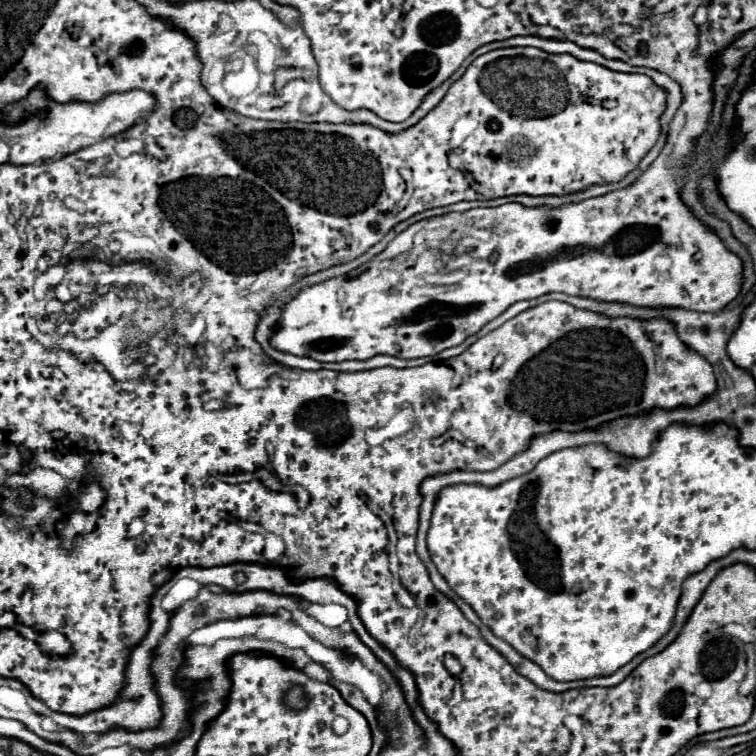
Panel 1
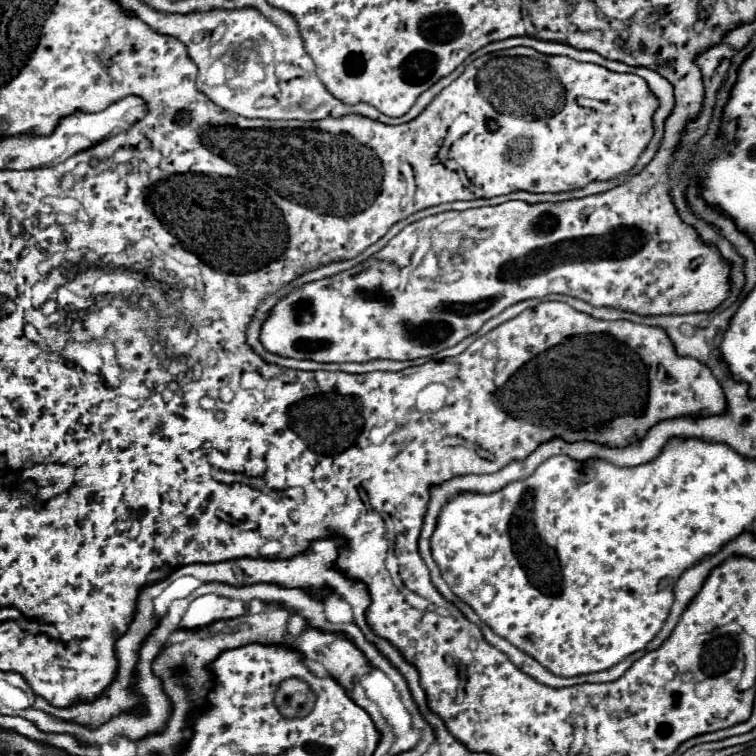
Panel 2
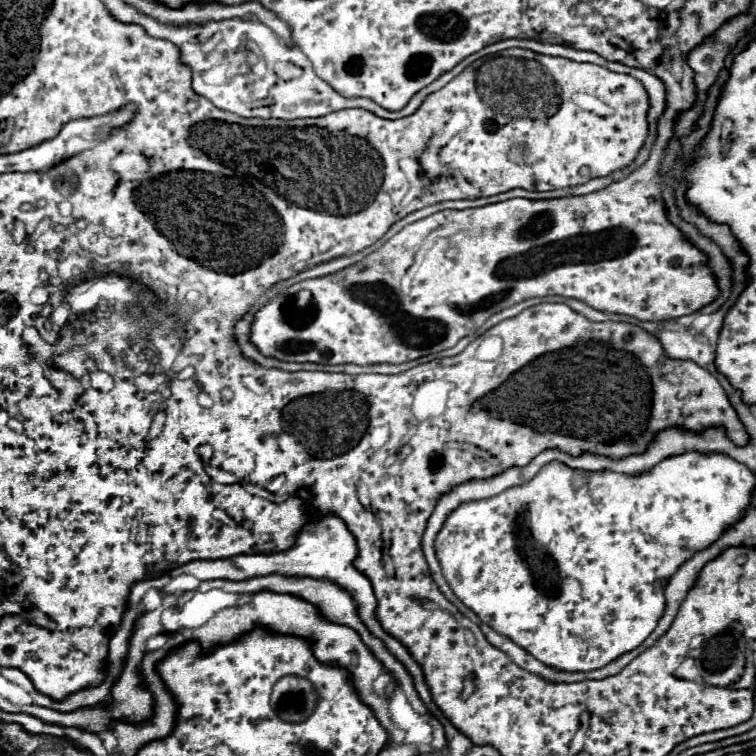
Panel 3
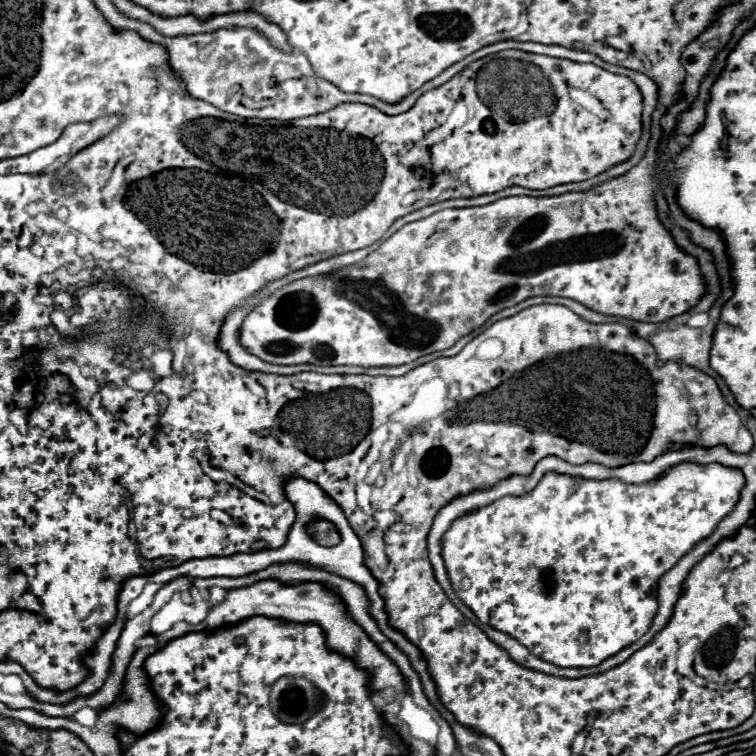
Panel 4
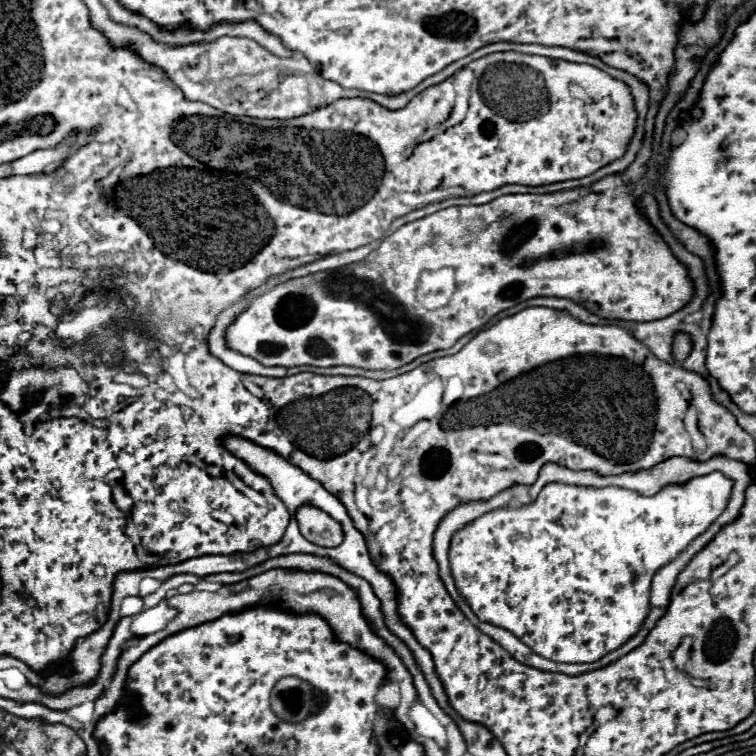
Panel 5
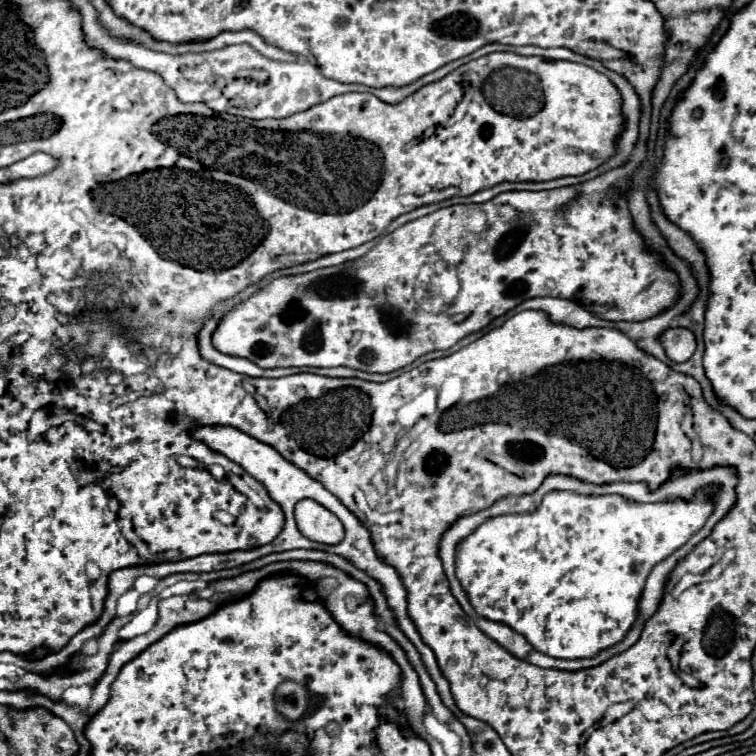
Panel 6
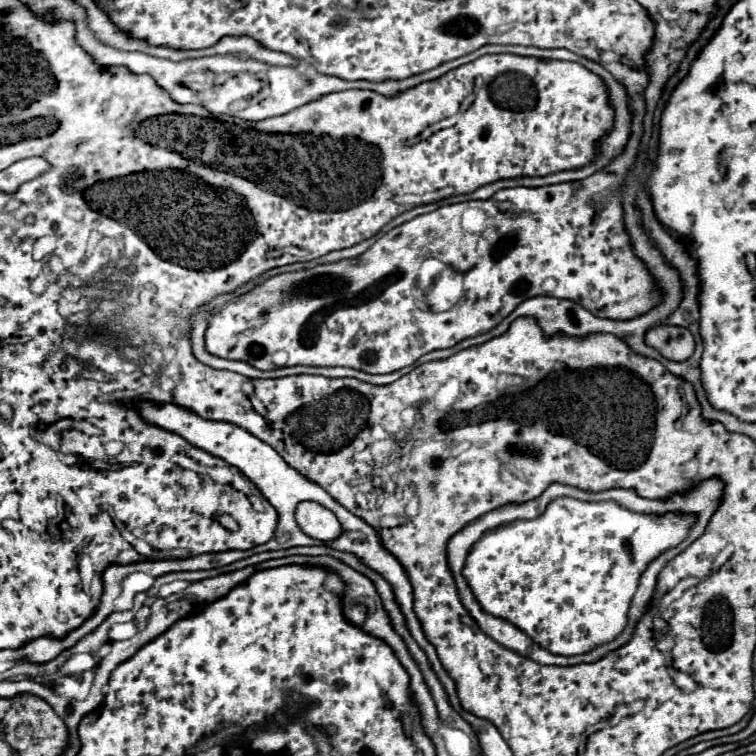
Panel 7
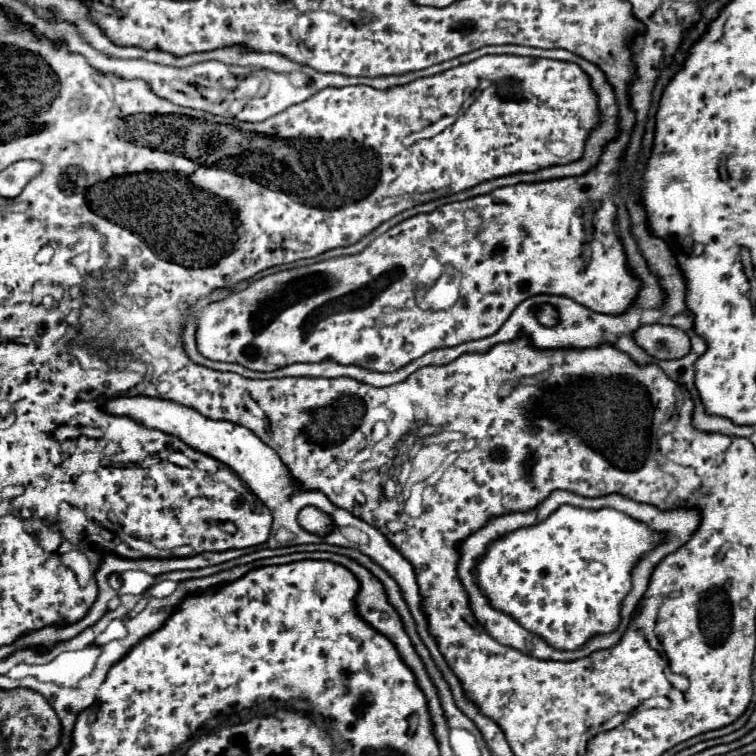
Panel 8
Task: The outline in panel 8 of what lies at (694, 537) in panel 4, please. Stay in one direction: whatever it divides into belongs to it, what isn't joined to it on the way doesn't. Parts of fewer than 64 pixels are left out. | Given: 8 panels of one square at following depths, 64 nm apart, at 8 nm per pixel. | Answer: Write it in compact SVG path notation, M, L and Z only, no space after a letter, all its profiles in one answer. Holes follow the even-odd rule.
M560 506L544 522L516 530L492 542L476 566L476 578L494 608L516 618L524 628L544 638L550 646L574 650L594 634L616 630L620 622L620 602L632 586L630 572L638 558L656 544L660 544L660 534L618 510L580 510L574 506Z

